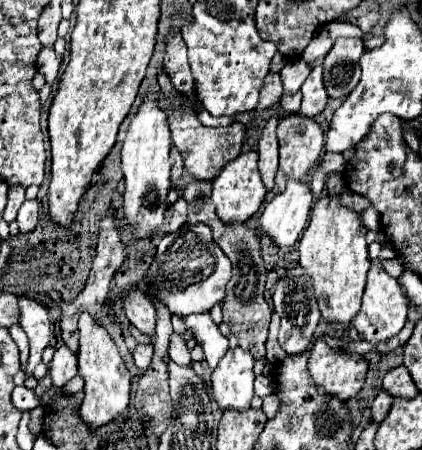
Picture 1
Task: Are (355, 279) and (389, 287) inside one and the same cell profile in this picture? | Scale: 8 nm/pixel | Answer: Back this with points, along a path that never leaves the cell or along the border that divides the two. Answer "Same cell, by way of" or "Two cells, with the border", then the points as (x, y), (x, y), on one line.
Two cells, with the border (352, 325), (351, 322), (355, 319), (355, 316), (360, 312), (363, 292), (367, 281), (367, 274), (368, 271), (372, 268), (373, 262)

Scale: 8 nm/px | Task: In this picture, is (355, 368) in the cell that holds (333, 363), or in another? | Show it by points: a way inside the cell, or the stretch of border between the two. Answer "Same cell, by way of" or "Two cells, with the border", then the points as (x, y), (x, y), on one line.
Same cell, by way of (344, 368)

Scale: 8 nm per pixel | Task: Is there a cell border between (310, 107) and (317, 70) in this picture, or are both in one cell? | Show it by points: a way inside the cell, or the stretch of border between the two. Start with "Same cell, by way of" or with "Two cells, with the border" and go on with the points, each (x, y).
Same cell, by way of (308, 100), (313, 84)

